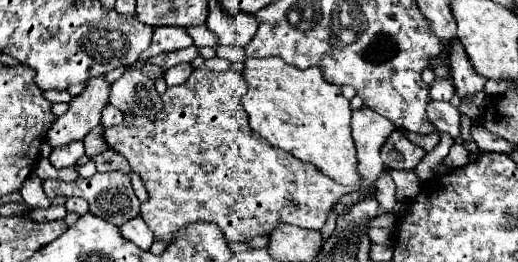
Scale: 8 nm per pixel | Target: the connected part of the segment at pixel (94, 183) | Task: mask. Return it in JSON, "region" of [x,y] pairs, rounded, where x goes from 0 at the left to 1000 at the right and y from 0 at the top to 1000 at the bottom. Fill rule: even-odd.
{"region":[[[220,649],[220,656],[189,656],[178,679],[151,679],[143,695],[120,695],[120,687],[89,687],[85,695],[85,733],[93,748],[93,763],[108,756],[108,748],[124,748],[124,756],[139,756],[139,748],[154,748],[174,779],[174,809],[220,863],[236,863],[239,847],[263,832],[270,817],[270,763],[263,756],[255,702],[251,702],[251,672]]]}

